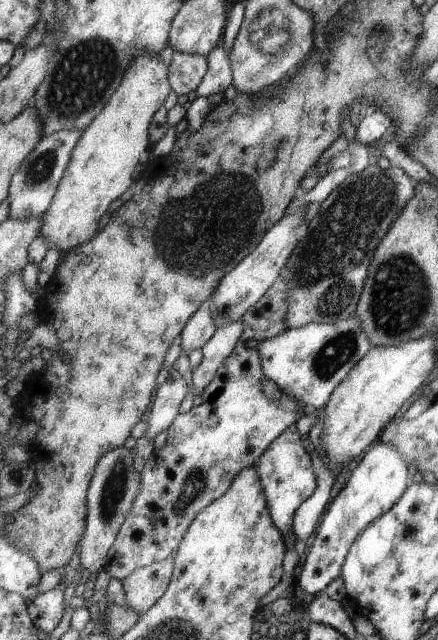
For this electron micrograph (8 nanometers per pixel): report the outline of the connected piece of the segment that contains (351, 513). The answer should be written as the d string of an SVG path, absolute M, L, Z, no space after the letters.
M378 442L372 446L372 450L365 452L364 458L354 468L344 488L328 503L326 514L322 514L318 532L302 564L302 572L295 586L307 592L306 594L315 595L324 591L328 584L342 575L343 564L350 554L352 544L369 524L386 514L399 502L407 490L408 474L410 474L409 464L396 448Z

